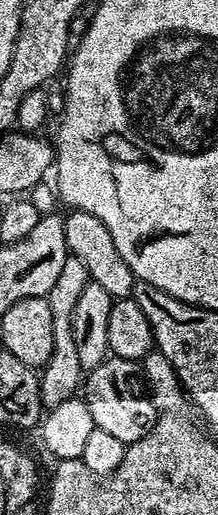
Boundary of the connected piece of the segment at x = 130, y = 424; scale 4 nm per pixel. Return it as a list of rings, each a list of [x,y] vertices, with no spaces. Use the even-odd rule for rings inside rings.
[[[109,356],[97,368],[86,371],[81,386],[81,397],[93,415],[93,424],[101,432],[110,432],[125,444],[141,440],[155,427],[157,411],[150,397],[135,394],[131,381],[137,378],[136,363]],[[143,397],[143,398],[142,398]]]

